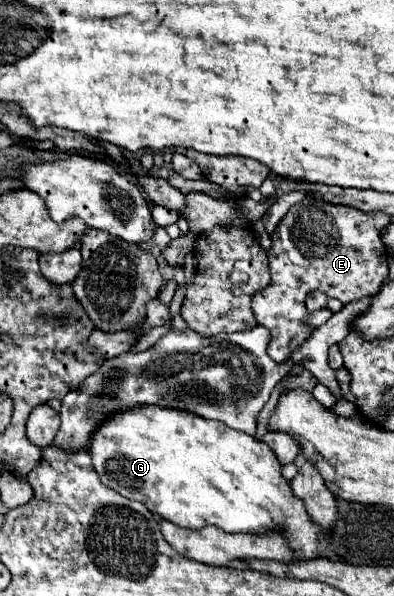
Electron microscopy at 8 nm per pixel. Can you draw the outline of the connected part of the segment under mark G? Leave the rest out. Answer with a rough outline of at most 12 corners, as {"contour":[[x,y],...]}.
{"contour":[[178,408],[102,420],[100,482],[184,528],[344,554],[274,452]]}

